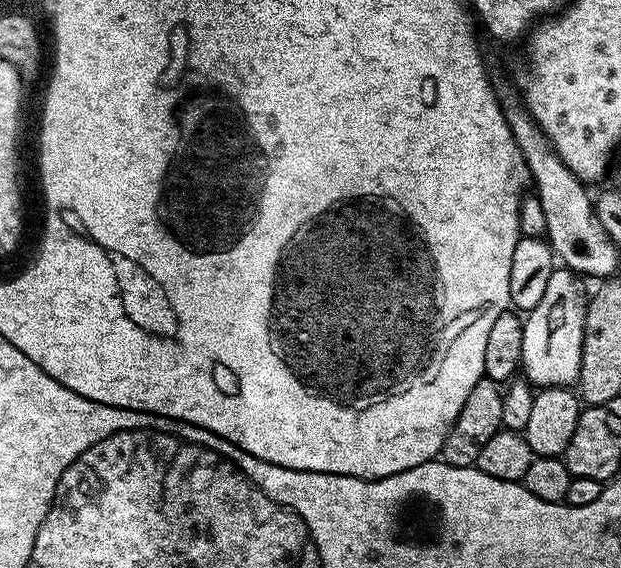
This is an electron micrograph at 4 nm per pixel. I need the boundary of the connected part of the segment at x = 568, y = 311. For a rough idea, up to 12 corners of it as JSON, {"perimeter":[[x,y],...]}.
{"perimeter":[[567,268],[523,319],[533,387],[580,377],[586,293]]}

